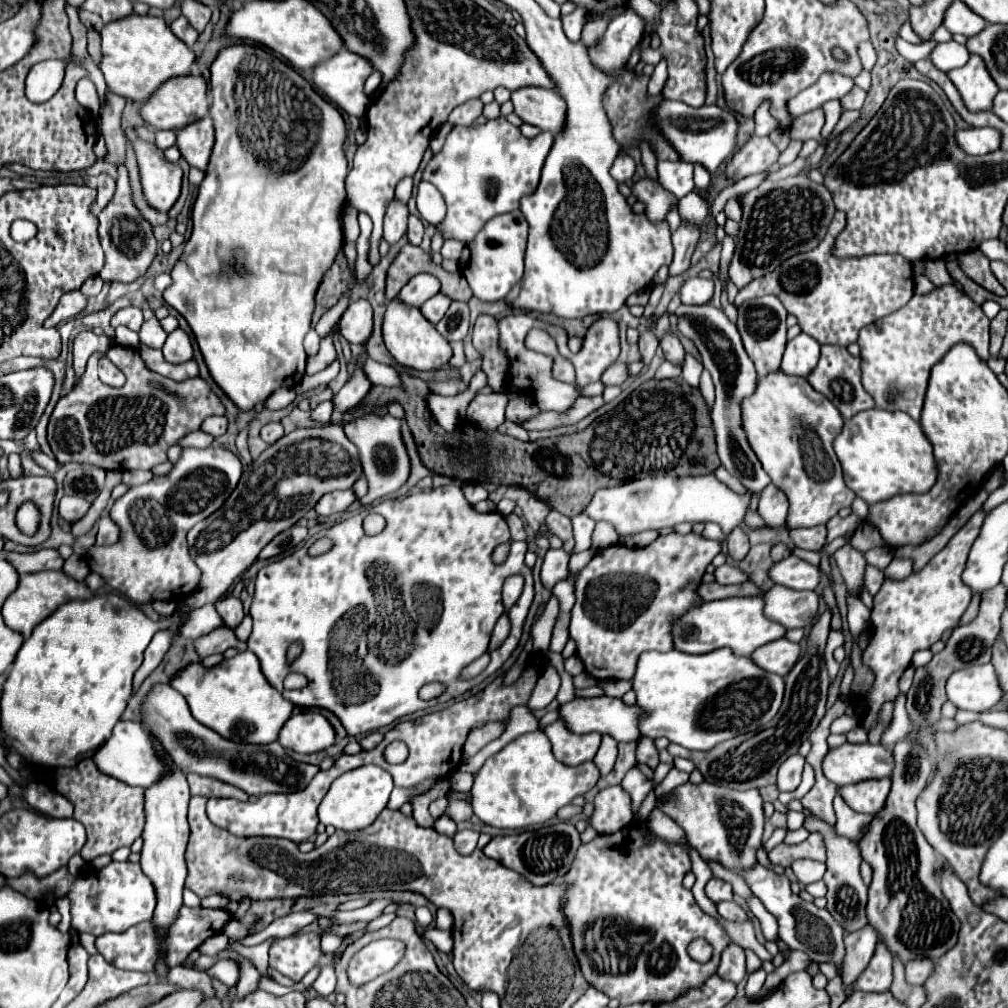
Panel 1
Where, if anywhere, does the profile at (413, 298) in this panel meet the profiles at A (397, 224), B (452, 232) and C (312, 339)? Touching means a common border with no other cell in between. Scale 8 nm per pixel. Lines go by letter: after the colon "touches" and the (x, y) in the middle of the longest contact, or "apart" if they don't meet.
A: apart
B: apart
C: apart

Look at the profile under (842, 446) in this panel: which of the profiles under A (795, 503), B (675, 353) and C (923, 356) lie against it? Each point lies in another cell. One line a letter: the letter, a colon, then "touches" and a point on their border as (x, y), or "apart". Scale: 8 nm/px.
A: touches (840, 462)
B: apart
C: touches (897, 410)

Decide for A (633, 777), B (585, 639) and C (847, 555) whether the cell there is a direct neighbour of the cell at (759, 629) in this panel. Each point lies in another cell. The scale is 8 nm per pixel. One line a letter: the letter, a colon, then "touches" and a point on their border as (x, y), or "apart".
A: apart
B: touches (680, 617)
C: apart

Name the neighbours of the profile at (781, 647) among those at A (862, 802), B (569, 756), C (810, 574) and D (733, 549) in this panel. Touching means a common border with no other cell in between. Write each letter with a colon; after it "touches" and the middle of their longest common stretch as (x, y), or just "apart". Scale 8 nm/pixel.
A: apart
B: apart
C: apart
D: apart

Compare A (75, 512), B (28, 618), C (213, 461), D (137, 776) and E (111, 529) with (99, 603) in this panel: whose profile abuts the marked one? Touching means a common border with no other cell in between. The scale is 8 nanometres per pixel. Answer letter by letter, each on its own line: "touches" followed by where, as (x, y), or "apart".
A: apart
B: touches (55, 610)
C: touches (124, 596)
D: touches (105, 740)
E: apart

